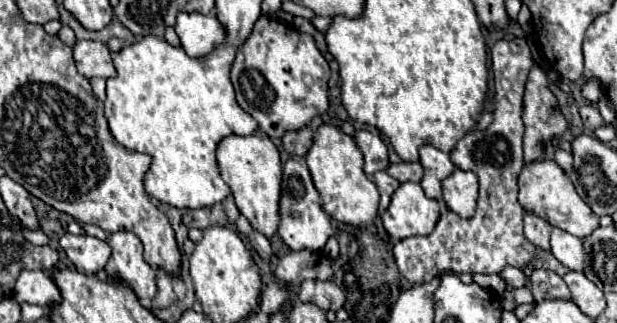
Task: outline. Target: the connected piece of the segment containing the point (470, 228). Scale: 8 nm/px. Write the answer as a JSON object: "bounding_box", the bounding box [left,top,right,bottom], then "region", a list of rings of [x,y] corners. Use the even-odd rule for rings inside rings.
{"bounding_box":[394,37,570,285],"region":[[[516,37],[514,41],[496,41],[490,49],[492,71],[494,71],[494,121],[486,129],[486,137],[476,137],[476,133],[468,133],[462,137],[452,149],[450,157],[456,167],[470,169],[480,179],[480,195],[476,213],[470,219],[462,219],[460,215],[448,210],[440,215],[434,231],[422,237],[402,239],[394,247],[394,259],[398,263],[400,273],[412,283],[422,285],[436,277],[440,271],[456,271],[456,273],[500,273],[502,267],[526,267],[534,263],[536,267],[546,267],[556,271],[558,275],[566,275],[570,269],[556,261],[552,253],[542,253],[528,245],[522,233],[522,217],[524,211],[516,199],[518,185],[516,177],[524,167],[522,159],[522,137],[524,137],[524,121],[522,121],[522,95],[524,83],[530,67],[534,65],[526,39]]]}

